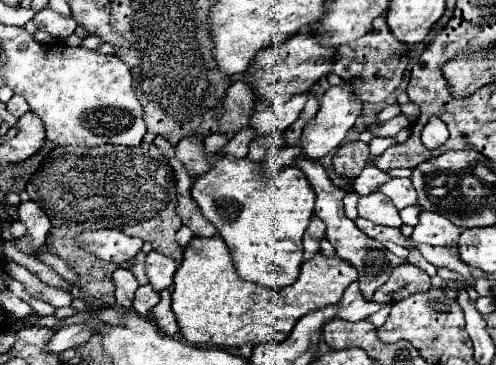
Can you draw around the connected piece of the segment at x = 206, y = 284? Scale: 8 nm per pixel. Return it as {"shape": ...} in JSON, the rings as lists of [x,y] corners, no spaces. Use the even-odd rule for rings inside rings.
{"shape":[[[194,236],[184,248],[182,262],[174,276],[176,276],[176,290],[172,292],[172,310],[176,314],[182,336],[190,344],[218,344],[218,346],[242,346],[248,342],[256,346],[260,342],[282,342],[292,332],[298,318],[302,318],[304,314],[316,308],[340,302],[346,286],[358,278],[356,268],[352,268],[346,260],[340,260],[338,256],[326,256],[320,250],[312,260],[306,260],[300,266],[300,276],[296,278],[294,284],[282,290],[270,290],[260,284],[246,282],[238,276],[238,272],[234,270],[234,262],[230,258],[230,250],[220,236],[212,238]]]}

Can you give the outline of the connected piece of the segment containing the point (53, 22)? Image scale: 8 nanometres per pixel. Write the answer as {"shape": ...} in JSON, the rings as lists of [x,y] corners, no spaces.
{"shape":[[[50,8],[40,10],[34,16],[34,24],[36,24],[36,28],[42,28],[56,38],[66,38],[76,30],[76,20],[72,16],[62,16]]]}

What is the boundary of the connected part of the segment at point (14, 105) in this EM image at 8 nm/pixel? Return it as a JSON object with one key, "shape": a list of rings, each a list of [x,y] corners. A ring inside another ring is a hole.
{"shape":[[[14,94],[10,100],[8,100],[8,104],[6,104],[6,108],[8,108],[8,112],[10,114],[14,114],[16,118],[20,118],[20,116],[24,116],[28,110],[30,110],[30,106],[28,106],[28,102],[22,98],[22,96],[18,96],[18,94]]]}

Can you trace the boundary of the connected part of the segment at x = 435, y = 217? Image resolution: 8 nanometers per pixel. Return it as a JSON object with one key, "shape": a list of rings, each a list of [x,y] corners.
{"shape":[[[422,210],[418,216],[418,224],[414,226],[412,240],[414,242],[426,242],[432,246],[448,246],[450,250],[456,248],[456,240],[460,238],[460,228],[452,224],[448,218],[440,216],[438,212],[426,212]]]}

